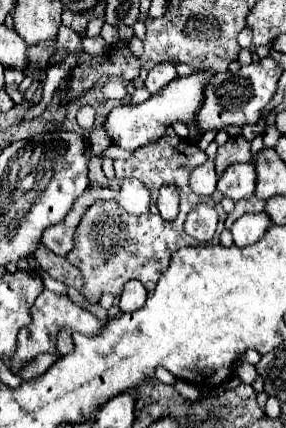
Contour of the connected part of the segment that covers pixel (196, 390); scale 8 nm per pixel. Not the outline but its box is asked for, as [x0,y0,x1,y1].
[175,380,201,400]

